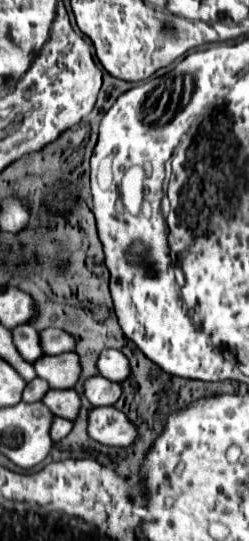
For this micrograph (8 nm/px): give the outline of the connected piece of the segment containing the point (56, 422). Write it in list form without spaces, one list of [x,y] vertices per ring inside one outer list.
[[[53,418],[53,422],[51,422],[51,430],[49,430],[49,434],[51,434],[51,440],[53,442],[59,442],[61,438],[65,438],[69,432],[71,432],[71,428],[73,428],[73,422],[69,422],[69,420],[65,420],[65,418]]]

